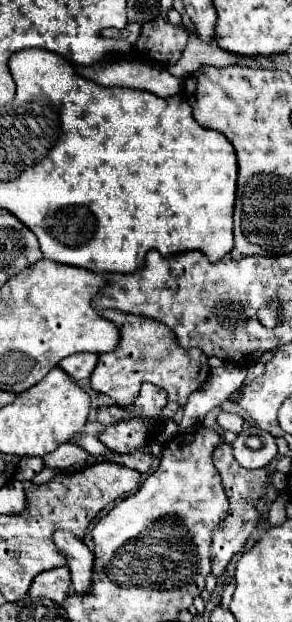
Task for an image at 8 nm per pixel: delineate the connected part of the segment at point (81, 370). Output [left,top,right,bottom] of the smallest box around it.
[58,353,98,381]

